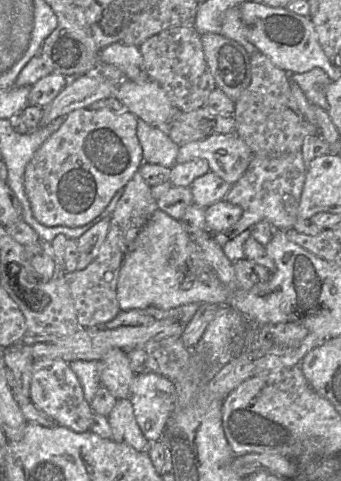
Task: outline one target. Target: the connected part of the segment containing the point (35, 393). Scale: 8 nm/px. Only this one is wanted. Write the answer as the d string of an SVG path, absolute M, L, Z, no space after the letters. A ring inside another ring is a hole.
M52 358L35 359L29 398L37 408L54 419L58 425L77 433L90 430L94 411L85 399L81 383L68 362Z

